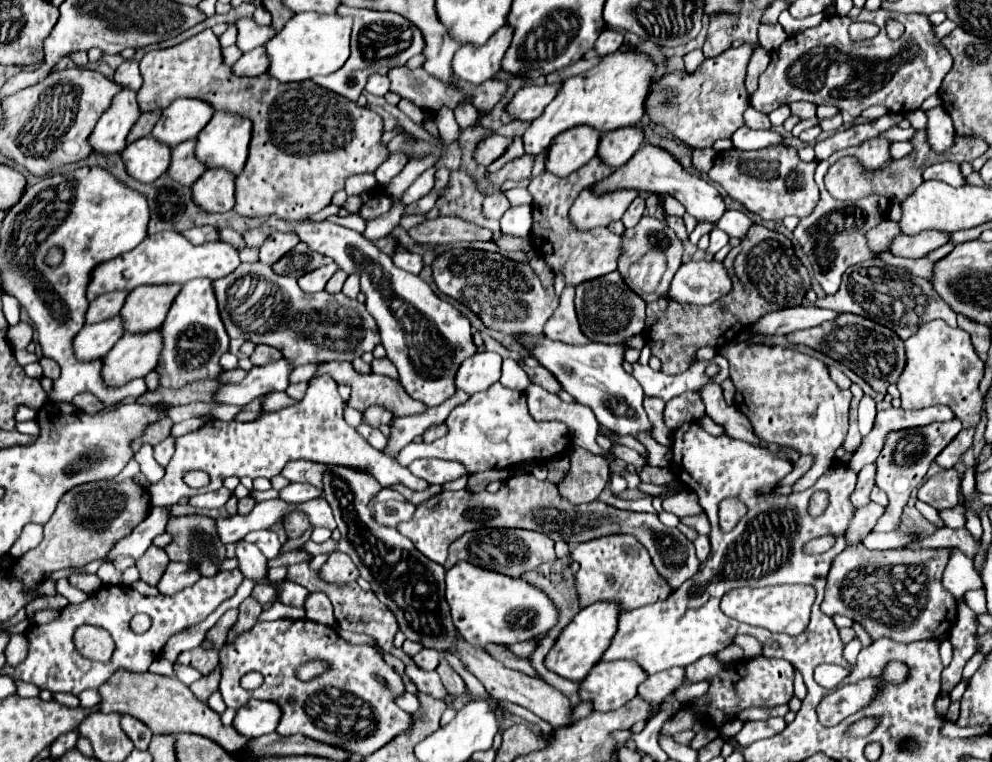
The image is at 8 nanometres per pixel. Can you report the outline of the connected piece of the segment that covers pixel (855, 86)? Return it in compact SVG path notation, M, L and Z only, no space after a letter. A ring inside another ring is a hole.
M886 9L878 11L862 11L860 21L870 21L880 27L880 33L872 41L852 41L848 39L846 31L846 17L840 15L828 15L818 27L806 29L800 35L788 37L776 51L770 53L770 65L768 69L760 75L760 87L758 91L750 97L750 103L756 111L770 113L780 105L790 105L792 101L810 101L814 105L834 105L840 111L850 113L852 117L858 117L866 107L872 105L884 105L890 113L908 113L918 109L924 99L934 95L940 89L940 81L952 67L952 57L948 49L940 45L940 41L934 37L932 25L924 15L900 15L900 13L890 13ZM896 19L904 23L906 31L902 37L906 37L906 43L892 43L886 35L886 21Z

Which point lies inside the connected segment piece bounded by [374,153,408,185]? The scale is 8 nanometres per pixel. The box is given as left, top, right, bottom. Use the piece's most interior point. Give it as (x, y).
(392, 165)

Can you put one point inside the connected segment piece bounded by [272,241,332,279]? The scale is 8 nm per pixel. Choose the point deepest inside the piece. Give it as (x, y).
(300, 260)

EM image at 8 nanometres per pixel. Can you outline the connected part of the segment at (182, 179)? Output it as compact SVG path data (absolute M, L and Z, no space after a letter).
M194 139L184 141L172 149L172 159L168 167L168 177L180 185L192 185L202 173L204 165L194 159Z

